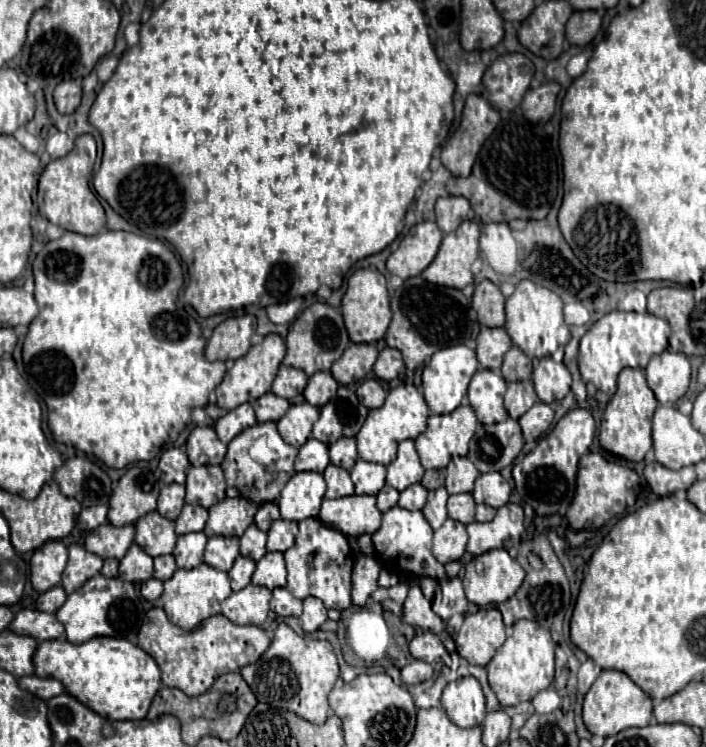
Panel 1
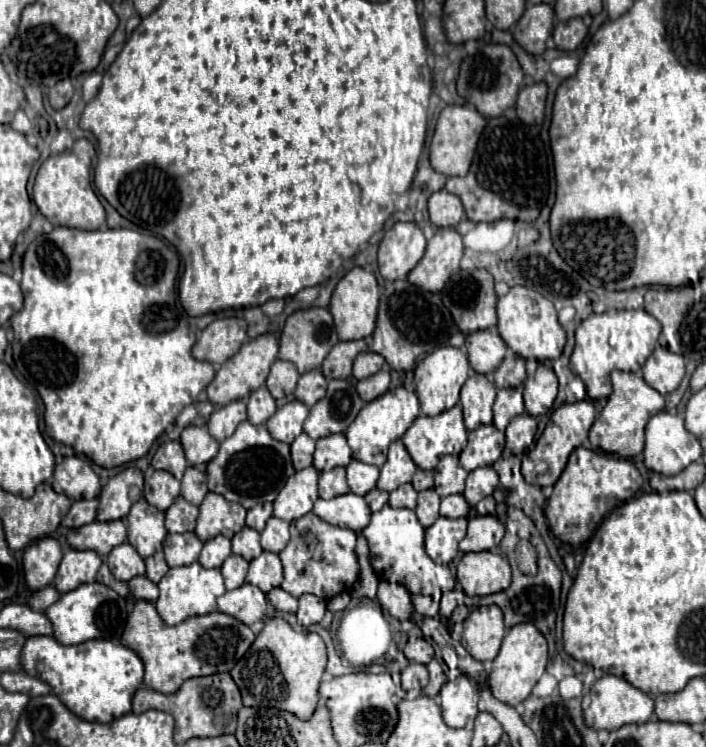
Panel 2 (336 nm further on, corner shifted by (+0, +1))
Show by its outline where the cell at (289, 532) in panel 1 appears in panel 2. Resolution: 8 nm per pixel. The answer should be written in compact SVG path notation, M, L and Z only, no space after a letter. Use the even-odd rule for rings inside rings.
M275 516L269 518L265 530L261 532L261 546L267 552L281 552L289 542L289 524Z

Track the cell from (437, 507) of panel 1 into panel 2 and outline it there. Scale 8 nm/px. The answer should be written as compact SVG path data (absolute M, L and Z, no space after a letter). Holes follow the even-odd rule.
M435 490L419 492L419 502L417 502L415 514L423 528L429 528L431 524L435 524L435 520L439 518L439 504L441 504L441 498Z

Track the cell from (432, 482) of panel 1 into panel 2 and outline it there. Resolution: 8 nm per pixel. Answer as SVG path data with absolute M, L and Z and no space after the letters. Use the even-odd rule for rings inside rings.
M417 468L415 476L413 476L413 488L415 488L417 492L433 488L433 472L431 472L431 470L421 470L421 468Z

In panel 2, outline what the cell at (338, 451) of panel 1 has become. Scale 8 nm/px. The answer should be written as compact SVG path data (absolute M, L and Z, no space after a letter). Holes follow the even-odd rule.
M331 434L327 438L317 440L317 450L315 450L315 468L319 472L337 468L337 466L347 466L351 462L351 448L345 440L345 434Z

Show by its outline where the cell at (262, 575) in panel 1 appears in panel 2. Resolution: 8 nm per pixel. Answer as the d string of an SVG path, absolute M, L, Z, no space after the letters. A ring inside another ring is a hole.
M263 552L249 564L247 582L259 586L265 594L283 582L283 566L277 554Z

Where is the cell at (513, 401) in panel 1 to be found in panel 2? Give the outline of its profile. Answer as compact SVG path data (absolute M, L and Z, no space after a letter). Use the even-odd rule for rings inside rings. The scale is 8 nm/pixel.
M503 388L497 392L497 400L493 404L493 424L499 430L505 430L509 420L523 414L523 388Z

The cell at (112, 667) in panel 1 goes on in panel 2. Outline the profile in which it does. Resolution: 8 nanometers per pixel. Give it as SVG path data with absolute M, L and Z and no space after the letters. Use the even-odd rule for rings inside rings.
M53 636L27 638L21 654L21 664L27 674L49 682L53 694L89 722L109 724L131 712L135 690L143 684L143 662L131 648L111 640L89 640L77 646L63 646Z

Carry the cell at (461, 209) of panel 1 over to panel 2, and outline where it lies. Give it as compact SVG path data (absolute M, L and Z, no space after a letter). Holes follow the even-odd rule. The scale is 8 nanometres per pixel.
M439 190L435 194L431 194L429 198L429 218L431 224L439 226L439 228L449 228L449 226L457 226L463 218L465 210L461 200L447 192L447 190Z

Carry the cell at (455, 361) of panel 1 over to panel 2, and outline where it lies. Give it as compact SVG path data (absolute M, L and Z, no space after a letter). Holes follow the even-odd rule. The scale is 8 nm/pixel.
M441 346L435 352L427 354L415 368L415 390L421 402L421 412L427 416L437 416L459 402L461 386L469 376L469 360L461 348Z

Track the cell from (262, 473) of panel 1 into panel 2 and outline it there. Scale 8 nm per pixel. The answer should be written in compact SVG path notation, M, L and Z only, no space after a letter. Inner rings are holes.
M245 420L237 426L233 436L221 442L219 454L209 462L207 484L211 492L225 496L229 502L239 502L241 506L251 508L255 504L273 502L291 474L295 474L295 470L291 464L289 444L271 438L263 424L253 426Z

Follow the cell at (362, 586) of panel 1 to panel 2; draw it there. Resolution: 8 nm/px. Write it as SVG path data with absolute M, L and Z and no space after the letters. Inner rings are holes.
M385 580L379 582L379 592L377 600L379 604L397 620L409 620L413 616L413 604L409 602L409 590L401 584L389 584Z

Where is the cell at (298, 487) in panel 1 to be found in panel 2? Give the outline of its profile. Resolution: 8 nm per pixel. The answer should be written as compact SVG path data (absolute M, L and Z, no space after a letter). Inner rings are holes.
M303 468L299 472L295 472L287 480L287 484L279 492L279 496L275 498L273 516L281 518L285 522L293 522L293 520L309 514L315 500L319 498L317 480L319 480L319 474L315 468Z

